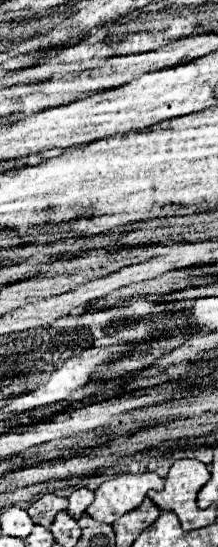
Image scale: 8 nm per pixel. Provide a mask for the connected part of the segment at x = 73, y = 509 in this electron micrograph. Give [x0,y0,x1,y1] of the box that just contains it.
[68,488,94,520]

